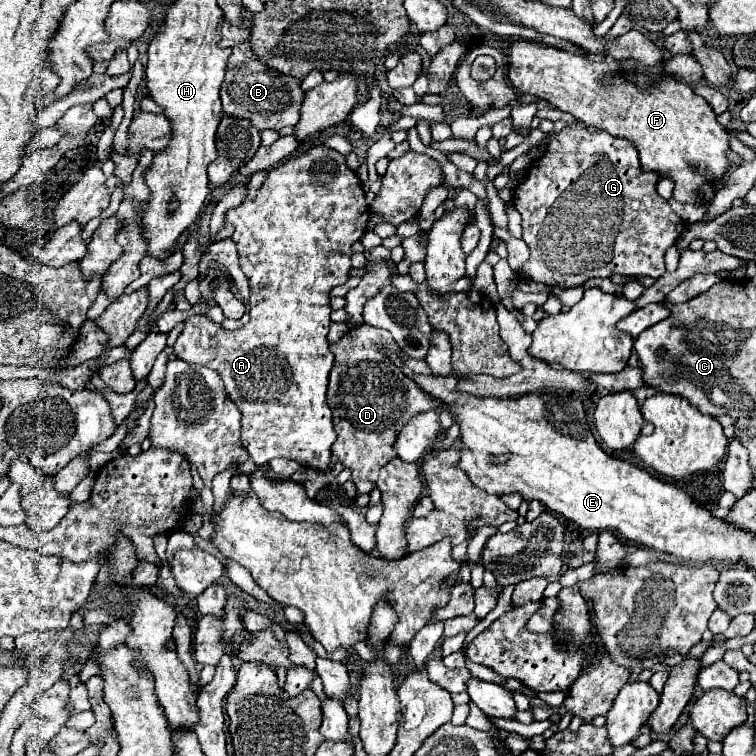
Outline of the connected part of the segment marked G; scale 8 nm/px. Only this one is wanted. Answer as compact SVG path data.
M583 124L567 126L551 134L545 154L533 162L527 176L513 192L513 206L523 218L521 240L529 246L531 256L521 266L519 274L537 284L559 288L581 286L591 278L609 278L613 274L625 276L651 276L665 274L663 254L677 242L685 222L671 210L655 186L661 174L643 172L635 146L625 138L613 138L601 130L589 132Z

